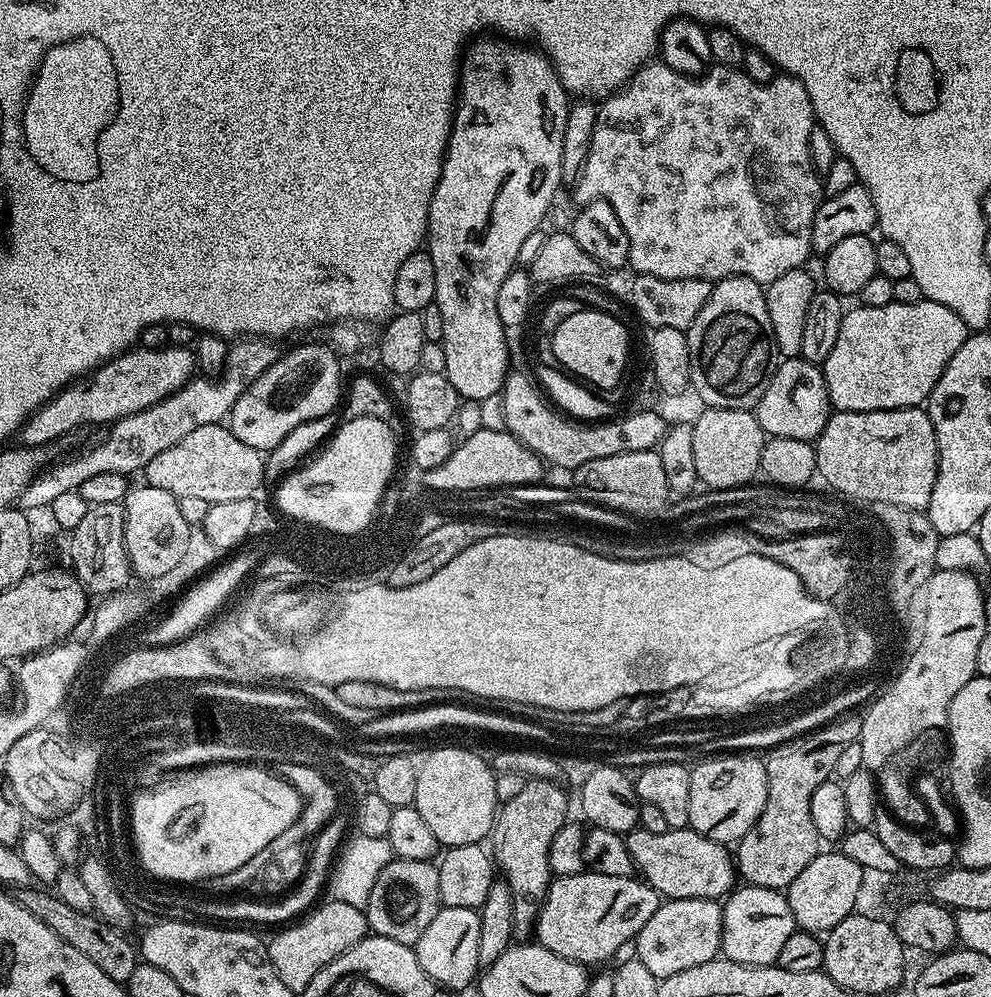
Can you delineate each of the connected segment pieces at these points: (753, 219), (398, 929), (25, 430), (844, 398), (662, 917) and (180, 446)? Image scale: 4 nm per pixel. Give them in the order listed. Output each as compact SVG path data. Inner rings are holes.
M649 62L636 71L627 84L618 92L613 92L607 97L596 109L596 125L594 126L594 134L590 142L590 154L586 154L586 162L582 166L580 175L574 181L576 187L577 205L583 206L594 202L595 200L605 200L610 202L610 206L614 210L614 214L618 214L618 222L622 222L622 230L626 230L626 238L628 239L628 264L631 269L641 276L653 276L654 278L670 278L677 280L678 278L702 278L703 280L717 281L725 280L727 276L745 276L754 282L758 282L762 286L773 284L778 278L782 278L782 274L790 274L790 270L795 268L804 268L807 265L808 256L813 255L812 251L812 227L814 226L814 214L816 209L822 203L822 176L817 172L812 155L810 154L810 134L813 128L817 127L816 115L812 109L810 102L810 94L806 94L806 86L802 86L800 80L795 80L793 76L787 74L776 74L769 79L766 84L759 84L753 78L740 68L722 68L713 66L704 73L703 76L687 76L678 70L674 70L670 66L666 66L663 62Z
M393 858L378 874L370 891L366 907L368 926L377 936L394 938L394 942L415 946L418 938L422 938L422 930L434 922L434 914L438 914L441 907L437 865L432 860Z
M133 346L121 356L115 356L105 364L101 364L95 372L87 378L73 380L66 388L60 389L37 410L30 419L25 420L18 433L18 440L21 445L38 448L51 445L51 440L56 440L59 436L64 436L67 432L72 432L75 428L80 428L83 424L104 424L111 426L117 420L126 418L130 414L145 412L150 406L162 402L170 394L174 394L182 386L186 386L197 375L196 353L191 347L169 346L150 350Z
M933 300L855 307L845 311L842 326L838 326L834 350L830 350L830 358L826 358L822 366L829 405L841 412L881 412L923 405L938 378L942 378L950 358L958 354L958 346L962 346L964 339L970 335L969 328L964 325L962 318L958 318L958 314L954 314L954 310Z
M682 898L681 900L664 900L650 914L650 922L642 926L636 935L638 946L637 960L640 960L650 974L658 981L670 978L670 974L682 974L682 970L690 970L690 966L702 966L702 962L710 962L721 955L720 943L722 942L722 914L723 907L715 900L706 898Z
M223 423L198 426L186 438L174 442L170 450L162 450L144 467L144 484L166 490L178 498L206 498L208 505L218 502L238 502L238 498L253 499L264 480L265 457L254 446L238 442L231 428Z

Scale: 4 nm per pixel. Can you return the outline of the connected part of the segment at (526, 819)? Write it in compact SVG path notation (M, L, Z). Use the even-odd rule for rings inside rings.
M529 779L522 791L497 811L490 833L495 867L512 895L513 933L520 938L527 937L524 935L536 927L540 906L554 879L550 870L550 842L554 842L554 834L569 819L568 796L558 785L556 780Z

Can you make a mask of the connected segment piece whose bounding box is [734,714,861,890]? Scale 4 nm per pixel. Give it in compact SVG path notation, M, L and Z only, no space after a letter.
M848 714L843 718L837 718L821 728L814 728L810 732L802 732L793 735L792 739L776 745L767 753L764 765L766 766L766 806L758 818L758 822L746 835L739 840L734 848L734 863L739 879L745 885L753 888L775 888L787 890L790 882L810 866L810 862L821 851L822 841L818 830L814 830L814 818L810 818L810 798L822 782L833 779L836 763L842 750L846 746L857 743L860 739L861 717L856 714Z

